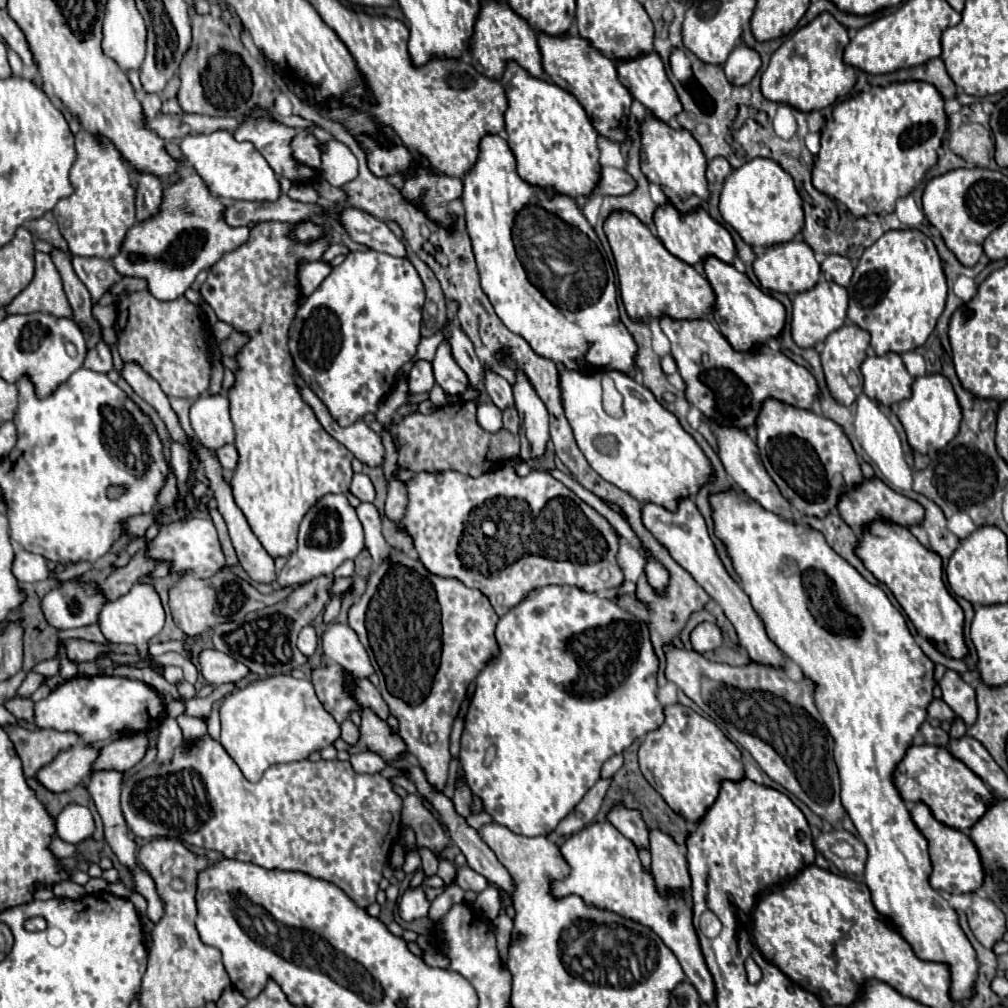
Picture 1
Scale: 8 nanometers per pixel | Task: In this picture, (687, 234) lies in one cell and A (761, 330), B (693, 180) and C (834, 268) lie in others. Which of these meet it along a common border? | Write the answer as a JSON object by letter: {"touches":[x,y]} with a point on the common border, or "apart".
{"A":{"touches":[716,258]},"B":{"touches":[683,212]},"C":"apart"}

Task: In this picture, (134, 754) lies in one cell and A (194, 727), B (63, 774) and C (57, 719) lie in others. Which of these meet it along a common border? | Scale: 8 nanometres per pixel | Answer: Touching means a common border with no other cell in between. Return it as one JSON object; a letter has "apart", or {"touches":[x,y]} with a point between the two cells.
{"A":"apart","B":{"touches":[96,759]},"C":{"touches":[134,732]}}

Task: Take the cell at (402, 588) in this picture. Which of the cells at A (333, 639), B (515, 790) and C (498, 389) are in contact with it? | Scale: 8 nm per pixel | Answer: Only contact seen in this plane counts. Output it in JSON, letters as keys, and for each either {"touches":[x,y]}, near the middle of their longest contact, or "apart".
{"A":{"touches":[363,645]},"B":{"touches":[494,653]},"C":"apart"}

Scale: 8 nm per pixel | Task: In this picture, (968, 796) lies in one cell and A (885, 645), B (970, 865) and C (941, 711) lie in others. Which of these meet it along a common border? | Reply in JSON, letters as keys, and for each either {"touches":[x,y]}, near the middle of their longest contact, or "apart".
{"A":{"touches":[896,768]},"B":{"touches":[939,820]},"C":"apart"}

